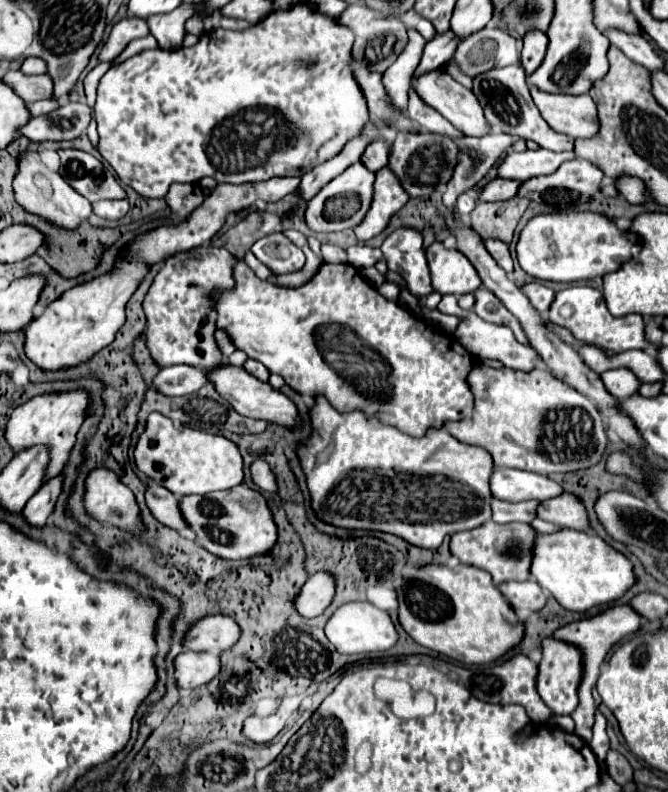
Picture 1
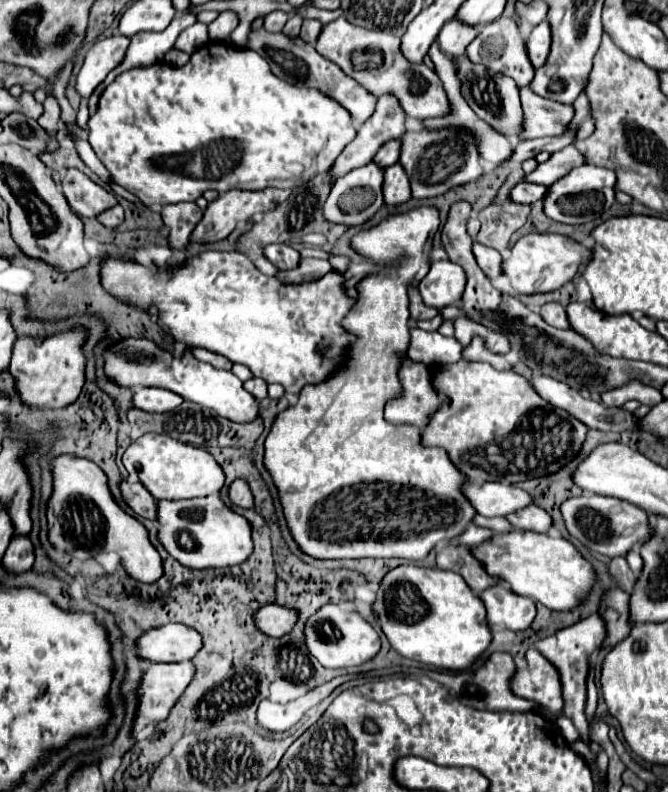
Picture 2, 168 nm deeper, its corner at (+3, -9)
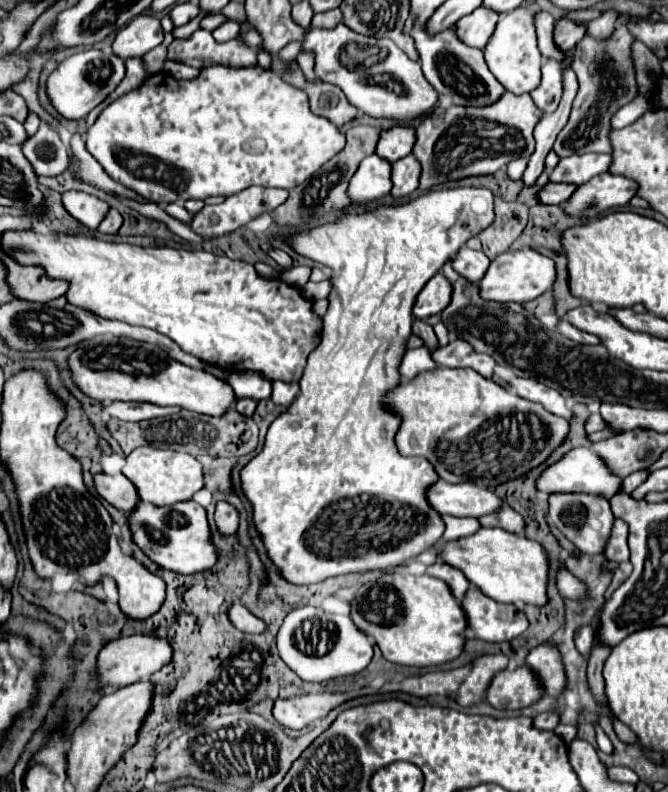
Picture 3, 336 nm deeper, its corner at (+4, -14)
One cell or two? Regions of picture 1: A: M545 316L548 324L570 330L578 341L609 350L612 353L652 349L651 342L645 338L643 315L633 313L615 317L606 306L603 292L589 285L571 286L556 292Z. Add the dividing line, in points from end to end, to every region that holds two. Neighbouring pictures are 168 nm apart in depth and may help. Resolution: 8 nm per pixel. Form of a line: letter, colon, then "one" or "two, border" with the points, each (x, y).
A: one

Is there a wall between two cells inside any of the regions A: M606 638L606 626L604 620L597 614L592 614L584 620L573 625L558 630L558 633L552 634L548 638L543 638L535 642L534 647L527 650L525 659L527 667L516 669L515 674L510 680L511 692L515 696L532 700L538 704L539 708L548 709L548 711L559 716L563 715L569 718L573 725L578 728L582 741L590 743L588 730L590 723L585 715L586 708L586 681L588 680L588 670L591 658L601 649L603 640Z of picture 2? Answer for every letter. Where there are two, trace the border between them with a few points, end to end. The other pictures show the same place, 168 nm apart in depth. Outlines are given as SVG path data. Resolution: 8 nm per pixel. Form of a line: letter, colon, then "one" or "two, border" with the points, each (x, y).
A: two, border (533, 647), (554, 666), (558, 673), (562, 699), (561, 713)

